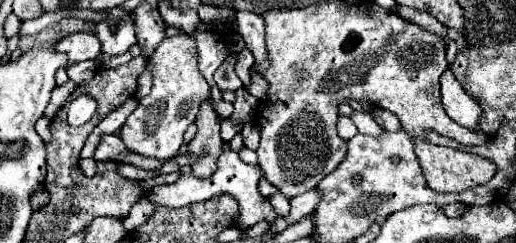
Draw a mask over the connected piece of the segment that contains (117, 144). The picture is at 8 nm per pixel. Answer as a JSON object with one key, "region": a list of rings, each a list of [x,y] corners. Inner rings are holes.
{"region":[[[107,135],[103,141],[99,141],[93,159],[95,161],[117,161],[121,153],[129,153],[123,145],[123,141],[117,135]]]}

